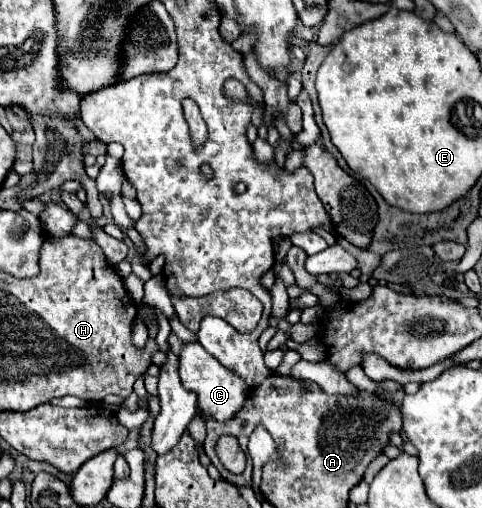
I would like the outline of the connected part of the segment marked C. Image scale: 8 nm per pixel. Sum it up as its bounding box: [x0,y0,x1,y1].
[179,343,249,423]

